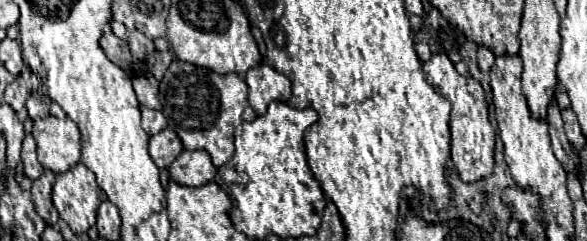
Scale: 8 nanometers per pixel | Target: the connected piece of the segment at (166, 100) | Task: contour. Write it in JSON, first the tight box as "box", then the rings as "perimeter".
{"box":[159,59,257,167],"perimeter":[[[179,59],[169,65],[165,77],[161,79],[159,101],[163,115],[183,141],[183,147],[189,151],[207,151],[215,167],[221,167],[231,161],[235,151],[235,129],[241,123],[253,121],[257,117],[247,103],[247,85],[239,75],[217,75],[209,69],[183,63]]]}

